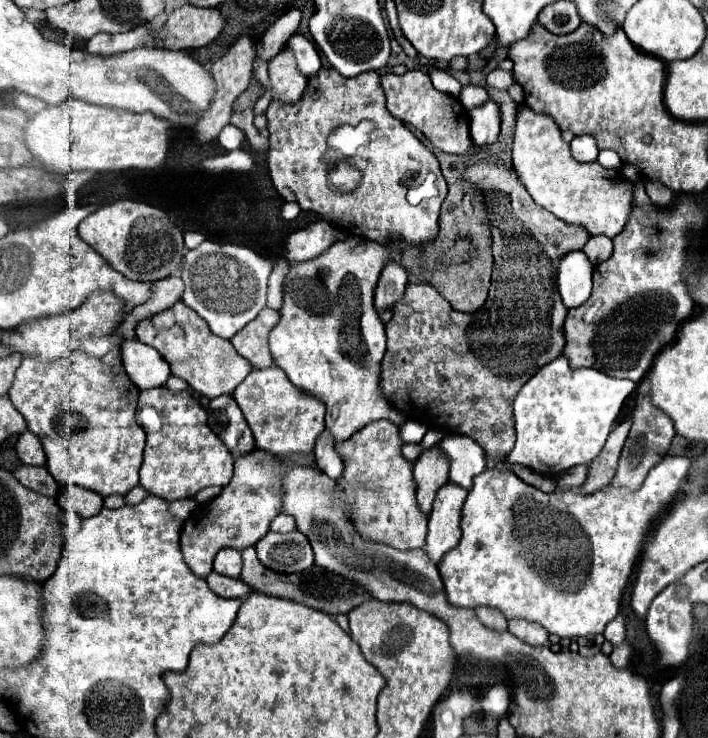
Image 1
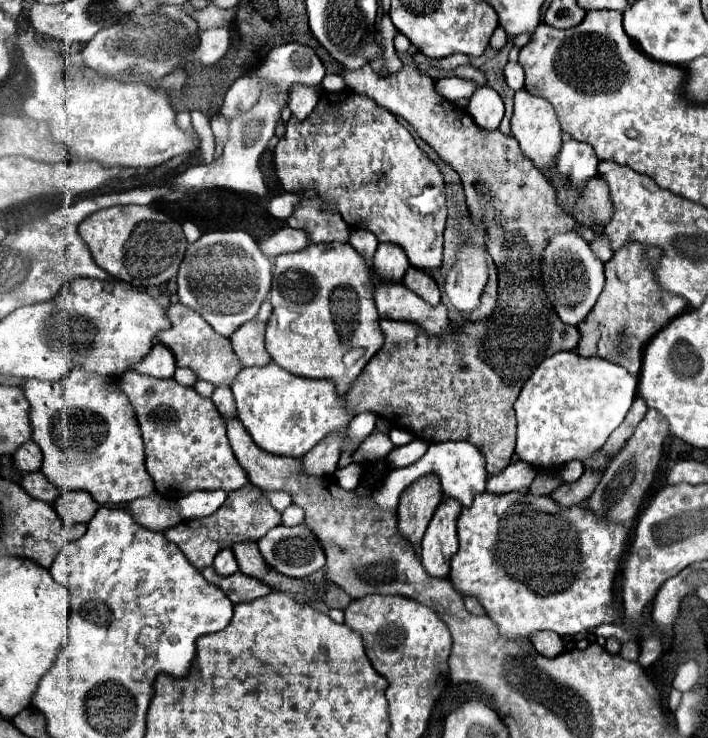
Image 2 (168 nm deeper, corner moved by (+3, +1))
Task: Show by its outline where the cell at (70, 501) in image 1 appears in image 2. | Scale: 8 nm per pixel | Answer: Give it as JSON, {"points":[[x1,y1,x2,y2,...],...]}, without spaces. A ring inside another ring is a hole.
{"points":[[65,491,55,501,55,509,65,525,75,525,89,523,99,505,95,503,95,499,91,499,87,491]]}

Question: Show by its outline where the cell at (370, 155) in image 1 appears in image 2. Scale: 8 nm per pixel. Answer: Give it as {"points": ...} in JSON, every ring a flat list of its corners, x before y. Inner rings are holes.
{"points":[[345,89,341,93,327,93,323,91,321,93,321,99,315,107,315,111,311,111,311,115,303,121,291,117,287,123,285,123,285,135,279,139,275,151,273,151,273,161,275,161,275,171,277,171,277,177,283,185,283,189,287,193,297,193,301,199,311,199,311,197,321,197,327,205,331,205,331,211,337,211,343,221,351,227,351,229,367,229,371,231,381,243,395,243,399,245,405,253,407,253,407,259,413,267,417,269,427,269,427,271,435,271,439,269,441,265,441,251,443,251,443,229,445,229,445,219,447,219,447,211,445,211,445,203,443,203,443,193,445,193,445,183,443,183,443,175,439,171,439,167,417,147,413,135,397,123,397,117,387,113,385,109,381,109,371,97,367,95,359,95,351,89]]}

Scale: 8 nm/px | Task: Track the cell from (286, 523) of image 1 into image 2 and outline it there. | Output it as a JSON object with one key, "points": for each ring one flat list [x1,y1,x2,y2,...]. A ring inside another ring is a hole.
{"points":[[289,505,283,513,281,513,281,525,301,525,303,523,303,509,297,505]]}

